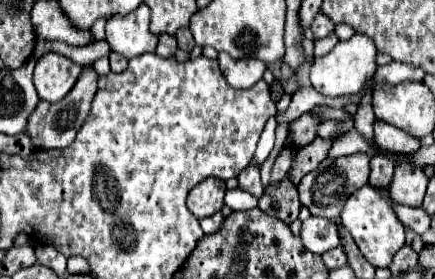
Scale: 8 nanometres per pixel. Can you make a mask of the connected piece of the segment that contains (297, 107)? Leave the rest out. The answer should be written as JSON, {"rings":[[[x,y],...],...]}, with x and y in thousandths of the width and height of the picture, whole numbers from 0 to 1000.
{"rings":[[[715,308],[687,315],[669,351],[669,366],[660,394],[648,409],[634,409],[639,441],[669,437],[690,419],[701,401],[713,398],[731,376],[749,376],[763,387],[791,394],[802,369],[823,373],[830,355],[830,337],[784,348],[754,348],[731,333]]]}

